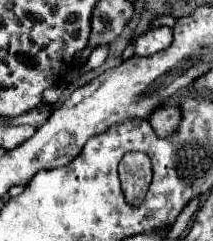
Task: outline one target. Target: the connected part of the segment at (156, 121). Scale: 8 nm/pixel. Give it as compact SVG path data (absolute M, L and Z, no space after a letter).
M165 105L165 107L157 107L151 115L149 115L149 125L153 127L157 137L167 137L177 129L177 123L181 121L181 113L175 105Z

